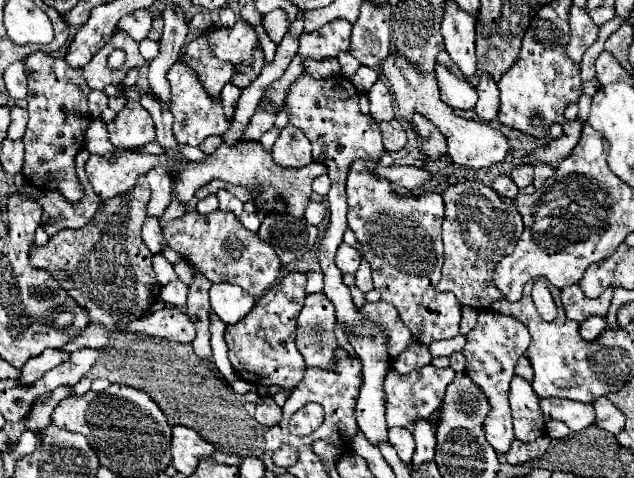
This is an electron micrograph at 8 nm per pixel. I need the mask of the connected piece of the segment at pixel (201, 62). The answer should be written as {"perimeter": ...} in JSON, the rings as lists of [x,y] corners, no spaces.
{"perimeter":[[[202,36],[196,38],[196,40],[192,40],[186,46],[186,50],[182,54],[182,62],[186,66],[190,66],[192,70],[196,70],[196,74],[198,74],[198,78],[200,78],[206,94],[212,100],[220,100],[220,92],[222,92],[224,84],[230,82],[234,66],[230,62],[228,64],[220,62],[212,54],[206,38],[202,38]]]}

